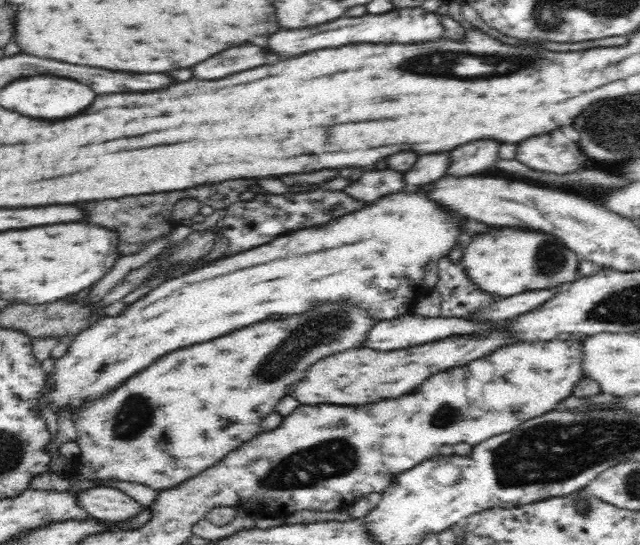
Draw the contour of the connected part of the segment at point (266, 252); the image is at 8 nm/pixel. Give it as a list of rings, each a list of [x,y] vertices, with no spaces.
[[[396,193],[380,199],[368,209],[346,215],[324,229],[304,229],[290,233],[268,245],[254,247],[234,257],[220,259],[204,269],[166,281],[152,289],[146,297],[138,299],[132,309],[124,311],[120,317],[106,317],[92,329],[78,335],[66,355],[54,361],[54,371],[45,376],[41,404],[37,409],[51,407],[55,412],[67,409],[72,418],[76,417],[82,405],[104,397],[106,393],[112,393],[126,379],[150,367],[158,357],[164,357],[182,347],[222,337],[234,329],[266,321],[272,315],[302,313],[314,303],[350,299],[352,303],[368,307],[374,315],[388,320],[402,313],[411,313],[417,302],[416,297],[419,299],[426,292],[418,293],[418,289],[425,289],[422,287],[424,265],[430,259],[446,255],[460,237],[452,221],[456,221],[452,215],[440,211],[420,193]]]

